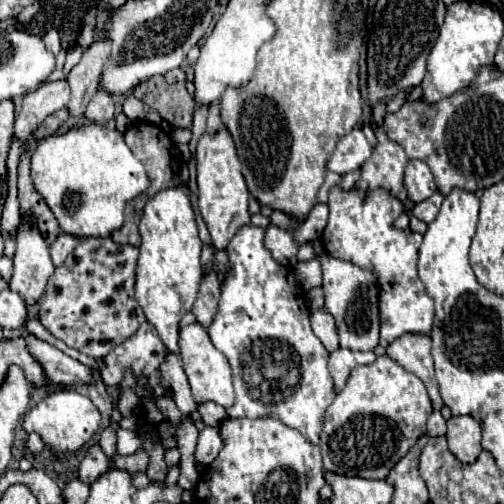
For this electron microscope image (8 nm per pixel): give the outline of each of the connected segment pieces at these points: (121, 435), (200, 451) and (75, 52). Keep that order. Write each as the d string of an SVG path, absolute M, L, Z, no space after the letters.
M118 428L118 454L136 454L140 450L140 438L134 430Z
M206 426L202 432L200 432L200 438L198 438L198 446L196 446L196 464L200 468L208 468L214 458L218 456L222 448L222 438L218 434L218 428L212 428L212 426Z
M77 44L70 51L68 51L66 61L63 67L65 79L67 79L68 72L70 72L70 70L79 63L83 53L84 51Z

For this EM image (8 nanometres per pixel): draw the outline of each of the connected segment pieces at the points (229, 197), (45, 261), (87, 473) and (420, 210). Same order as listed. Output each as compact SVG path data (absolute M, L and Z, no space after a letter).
M222 126L218 132L204 132L196 148L196 170L198 170L198 206L200 214L210 230L214 248L222 250L228 246L236 230L250 222L248 212L248 186L242 176L242 166L236 154L232 136Z
M22 214L16 234L14 274L10 278L10 290L24 296L32 306L44 292L48 278L54 274L50 248L42 238L34 214Z
M92 446L86 456L80 462L80 470L78 470L78 478L84 484L92 484L96 478L100 478L102 474L106 474L108 470L112 470L106 454L100 450L100 446Z
M434 192L430 198L426 198L424 202L420 202L420 204L416 204L416 206L414 206L412 216L416 216L418 220L422 220L422 222L430 224L430 222L436 218L436 214L438 214L440 206L442 206L442 200L444 200L444 196L442 196L440 192Z

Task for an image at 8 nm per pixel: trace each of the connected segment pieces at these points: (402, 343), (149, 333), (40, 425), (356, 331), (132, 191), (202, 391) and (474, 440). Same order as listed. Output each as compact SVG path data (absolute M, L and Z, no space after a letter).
M404 334L388 346L388 356L408 372L416 374L424 382L432 406L442 408L442 398L438 394L438 384L434 378L434 362L432 362L430 348L432 348L432 340L428 336Z
M142 322L136 334L116 346L106 358L104 358L104 370L100 372L106 386L114 384L118 386L122 380L122 374L126 368L132 368L136 376L146 376L152 392L156 396L164 396L166 392L160 386L160 374L158 366L160 360L166 356L166 346L162 344L160 336L156 334L154 326L148 322Z
M58 390L46 398L42 398L22 420L22 428L32 434L40 434L42 442L58 456L66 456L66 454L74 454L80 448L84 448L94 434L100 430L100 422L102 416L98 412L98 408L94 406L94 402L88 396L78 394L76 390Z
M330 254L320 256L322 272L324 272L324 310L330 312L338 322L340 346L350 350L374 350L378 346L378 284L370 270L362 270L350 262L342 262L332 258Z
M94 122L40 140L30 170L36 190L54 212L60 228L76 238L104 238L120 228L126 204L148 188L144 164L126 146L124 136Z
M190 324L180 330L180 354L184 360L184 368L188 374L188 382L192 388L192 396L198 404L202 402L216 402L220 406L232 406L234 404L234 390L232 390L232 372L226 356L218 352L202 324Z
M452 416L448 420L448 448L464 464L472 464L482 452L480 424L472 416Z

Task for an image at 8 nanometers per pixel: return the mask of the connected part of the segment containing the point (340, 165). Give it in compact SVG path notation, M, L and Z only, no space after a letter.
M354 128L336 144L332 158L328 158L326 162L326 170L332 170L344 176L354 168L362 166L370 158L370 154L372 154L372 146L368 144L366 136L362 134L360 128Z

